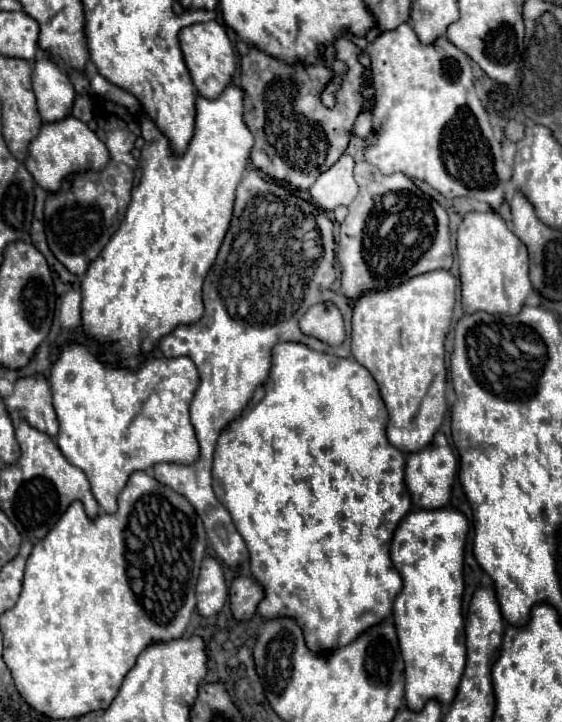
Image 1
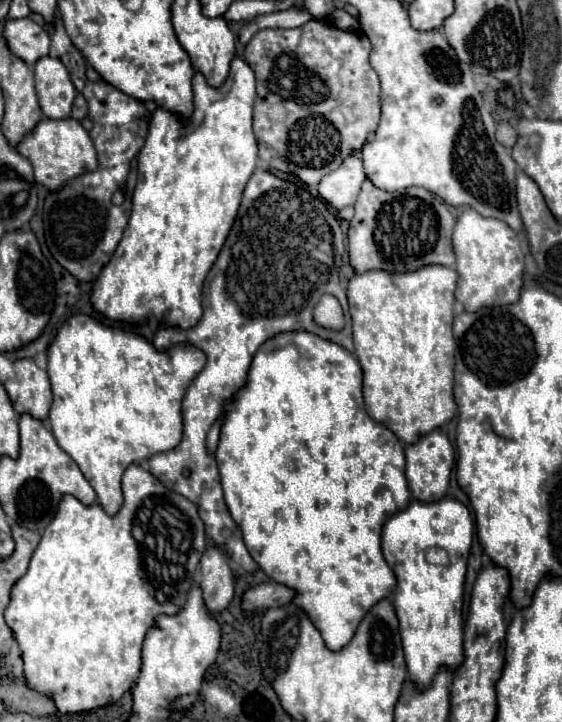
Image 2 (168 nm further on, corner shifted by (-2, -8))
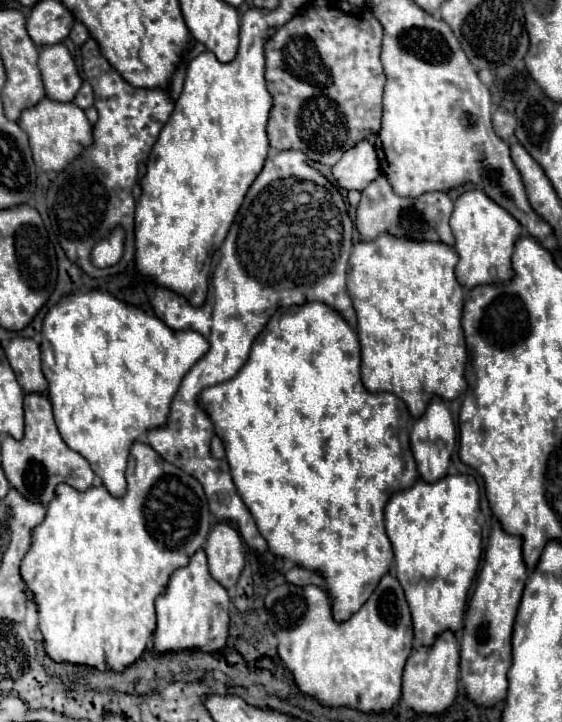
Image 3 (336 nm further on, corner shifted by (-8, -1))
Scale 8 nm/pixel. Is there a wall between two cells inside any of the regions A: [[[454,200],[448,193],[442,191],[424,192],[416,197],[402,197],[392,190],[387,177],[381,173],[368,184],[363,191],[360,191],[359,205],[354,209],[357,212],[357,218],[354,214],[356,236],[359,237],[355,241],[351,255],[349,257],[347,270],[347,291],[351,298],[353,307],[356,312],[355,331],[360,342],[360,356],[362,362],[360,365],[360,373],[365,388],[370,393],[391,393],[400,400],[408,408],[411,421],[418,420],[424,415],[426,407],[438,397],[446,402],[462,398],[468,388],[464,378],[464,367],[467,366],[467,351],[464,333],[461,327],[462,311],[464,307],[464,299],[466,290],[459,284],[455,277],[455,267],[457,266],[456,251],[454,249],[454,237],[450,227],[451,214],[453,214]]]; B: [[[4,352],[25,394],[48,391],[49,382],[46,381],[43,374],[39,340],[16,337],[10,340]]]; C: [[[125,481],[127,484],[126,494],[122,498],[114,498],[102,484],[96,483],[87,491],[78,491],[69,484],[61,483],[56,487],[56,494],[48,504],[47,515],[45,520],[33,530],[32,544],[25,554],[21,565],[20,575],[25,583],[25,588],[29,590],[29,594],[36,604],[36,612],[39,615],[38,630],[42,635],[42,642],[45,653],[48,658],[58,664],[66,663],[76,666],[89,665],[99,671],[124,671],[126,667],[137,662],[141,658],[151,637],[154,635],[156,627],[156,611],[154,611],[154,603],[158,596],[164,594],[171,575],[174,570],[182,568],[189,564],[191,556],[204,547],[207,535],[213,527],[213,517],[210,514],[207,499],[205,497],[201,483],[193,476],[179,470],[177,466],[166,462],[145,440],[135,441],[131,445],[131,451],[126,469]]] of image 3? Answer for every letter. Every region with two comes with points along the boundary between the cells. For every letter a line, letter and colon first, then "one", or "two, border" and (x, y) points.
A: two, border (358, 240), (373, 241), (383, 232), (414, 241), (441, 241), (453, 247)
B: one
C: one

